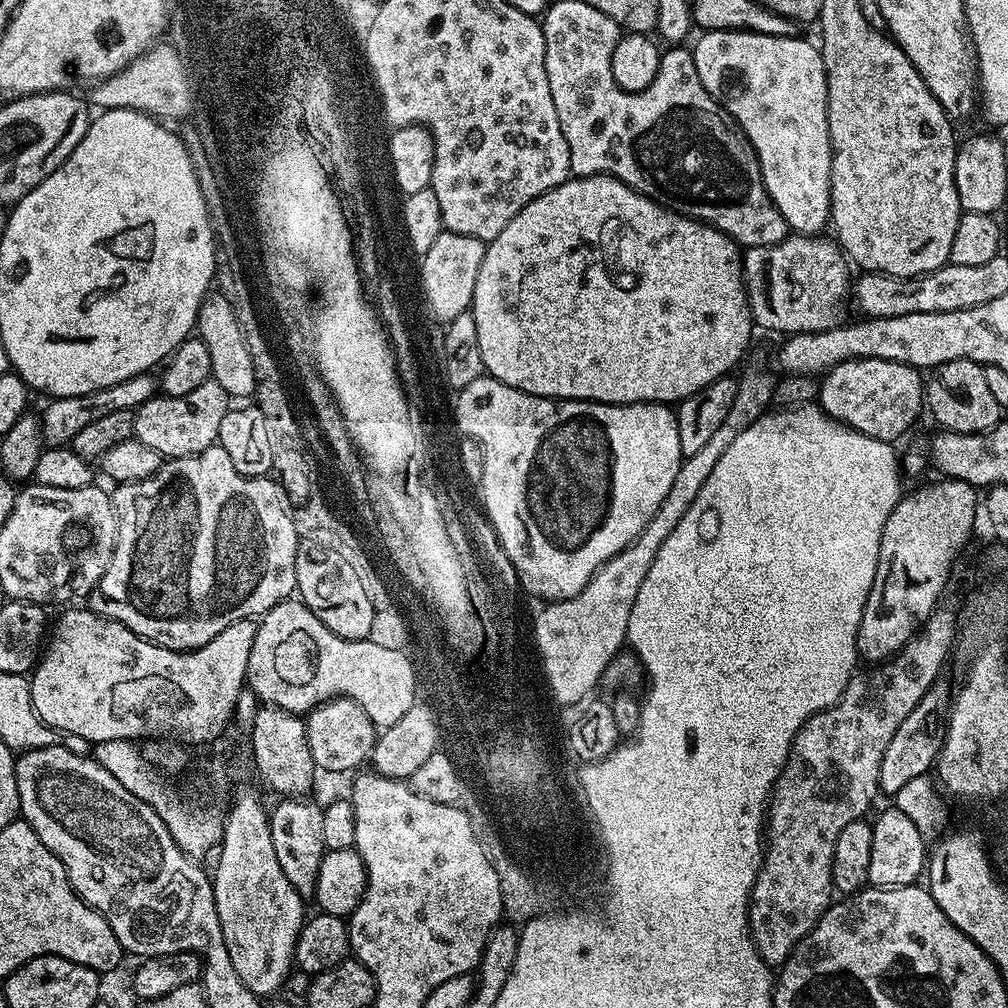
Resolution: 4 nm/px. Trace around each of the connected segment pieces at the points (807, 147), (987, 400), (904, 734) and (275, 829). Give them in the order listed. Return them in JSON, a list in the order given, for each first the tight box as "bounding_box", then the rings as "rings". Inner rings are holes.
[{"bounding_box":[691,30,832,236],"rings":[[[743,30],[704,32],[691,49],[698,78],[708,95],[719,98],[752,144],[760,163],[762,182],[774,206],[786,218],[789,229],[815,236],[829,227],[832,143],[828,129],[828,83],[819,47],[800,36],[767,36]]]},{"bounding_box":[926,360,1002,432],"rings":[[[951,360],[931,369],[929,376],[932,377],[927,377],[926,380],[926,408],[927,411],[932,411],[932,416],[940,423],[941,429],[949,432],[985,432],[987,428],[1001,423],[1002,405],[994,402],[994,394],[990,394],[990,386],[986,383],[986,374],[981,365],[972,360]]]},{"bounding_box":[880,682,953,798],"rings":[[[944,682],[933,684],[932,689],[920,699],[918,706],[906,714],[906,722],[894,730],[890,746],[883,755],[880,771],[880,790],[888,798],[894,798],[906,782],[919,776],[928,776],[933,771],[940,751],[944,748],[944,735],[948,732],[948,713],[952,706],[953,689],[947,688]]]},{"bounding_box":[270,798,326,897],"rings":[[[284,798],[279,802],[281,804],[270,812],[270,838],[274,842],[278,866],[282,866],[282,874],[286,874],[290,886],[294,886],[300,896],[315,897],[318,870],[326,851],[322,842],[324,809],[319,803],[316,805],[312,798]]]}]

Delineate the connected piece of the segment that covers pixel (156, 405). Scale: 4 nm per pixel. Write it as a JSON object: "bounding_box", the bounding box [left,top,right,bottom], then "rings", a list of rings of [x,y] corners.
{"bounding_box":[134,378,229,458],"rings":[[[213,378],[202,382],[202,386],[196,387],[195,390],[190,390],[190,394],[182,394],[181,396],[157,394],[141,408],[136,409],[134,413],[134,436],[146,446],[150,446],[150,450],[158,450],[158,454],[162,458],[193,456],[202,450],[213,447],[219,441],[222,418],[226,418],[229,407],[228,392]]]}

